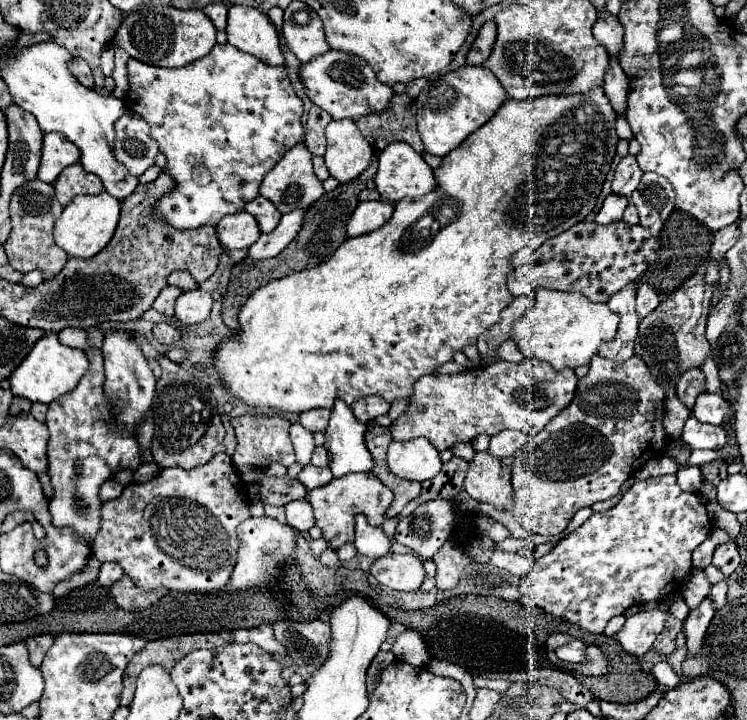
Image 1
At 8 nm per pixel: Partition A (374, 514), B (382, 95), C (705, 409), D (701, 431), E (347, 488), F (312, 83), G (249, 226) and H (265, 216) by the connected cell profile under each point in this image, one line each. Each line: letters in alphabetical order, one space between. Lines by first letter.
A E
B F
C
D
G
H

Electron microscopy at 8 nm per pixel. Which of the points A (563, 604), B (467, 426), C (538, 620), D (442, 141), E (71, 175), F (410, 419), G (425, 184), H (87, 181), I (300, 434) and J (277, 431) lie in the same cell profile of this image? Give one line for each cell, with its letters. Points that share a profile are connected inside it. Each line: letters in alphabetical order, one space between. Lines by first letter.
A
B F
C
D
E H
G
I
J

